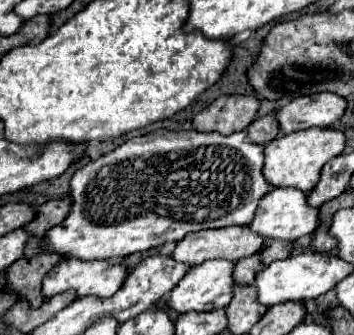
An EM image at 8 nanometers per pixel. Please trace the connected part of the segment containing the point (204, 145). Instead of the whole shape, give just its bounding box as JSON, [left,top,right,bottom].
[42,131,272,259]

